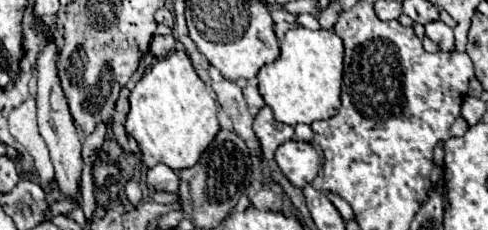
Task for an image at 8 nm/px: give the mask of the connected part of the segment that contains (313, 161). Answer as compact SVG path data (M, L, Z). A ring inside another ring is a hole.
M286 141L276 149L276 163L288 181L296 187L312 183L320 169L320 157L316 149L306 141Z

